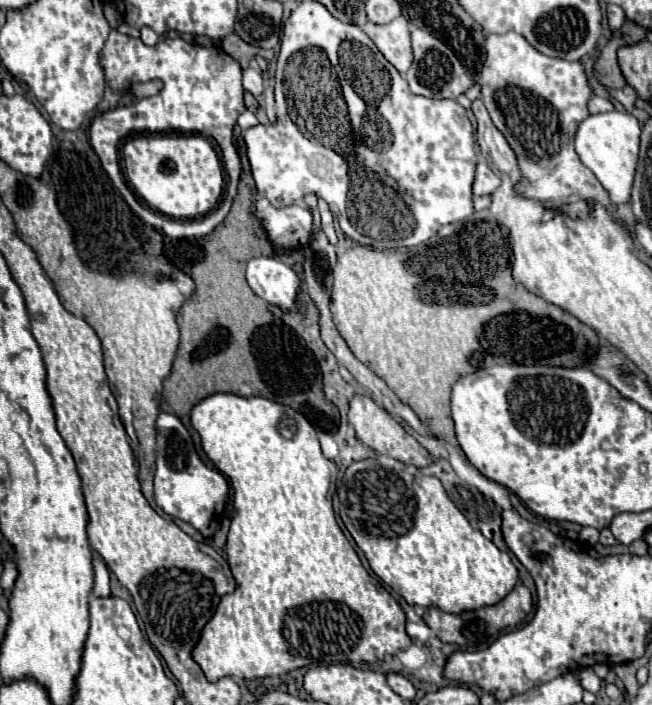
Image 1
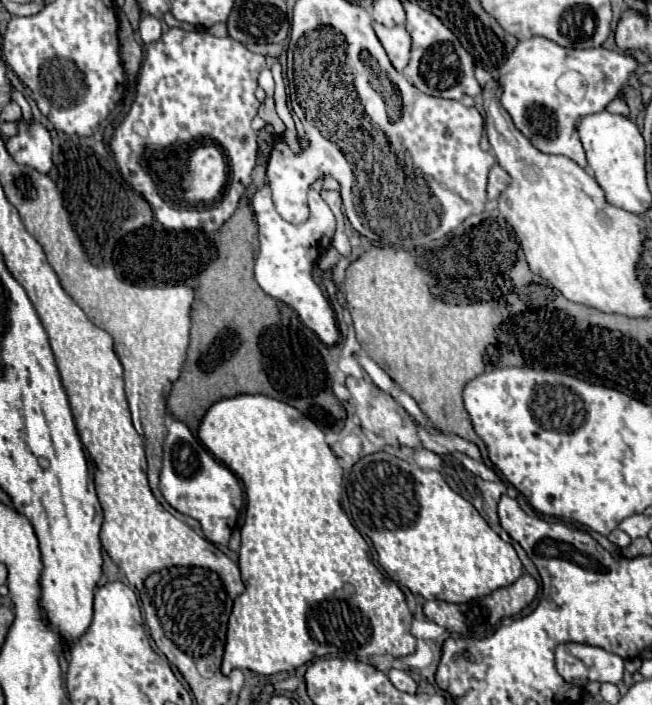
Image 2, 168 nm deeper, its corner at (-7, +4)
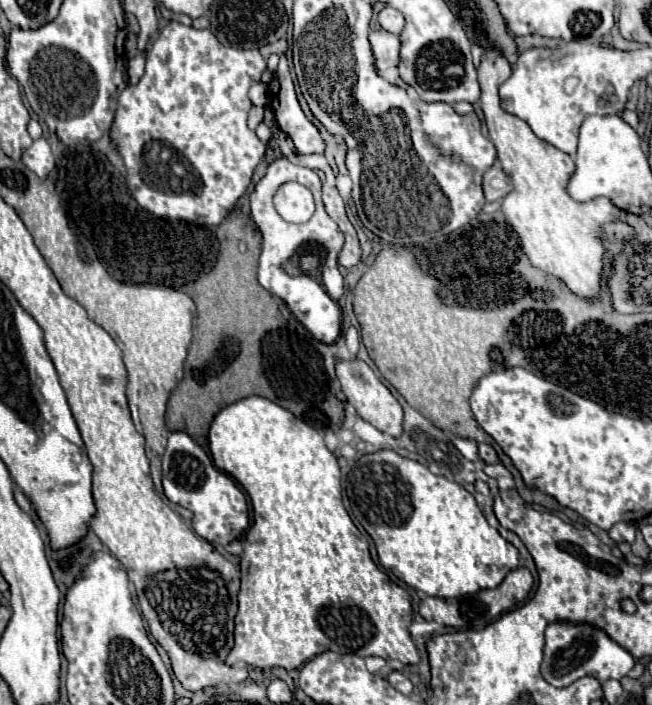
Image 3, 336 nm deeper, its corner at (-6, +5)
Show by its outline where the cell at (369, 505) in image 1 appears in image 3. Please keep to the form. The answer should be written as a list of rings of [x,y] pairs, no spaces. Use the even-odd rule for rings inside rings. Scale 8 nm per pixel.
[[[388,449],[362,455],[348,473],[346,495],[354,519],[374,539],[380,565],[392,571],[408,587],[424,591],[430,597],[454,599],[482,589],[494,589],[512,569],[518,567],[518,549],[488,525],[474,497],[458,483],[430,473],[418,461],[400,457]]]

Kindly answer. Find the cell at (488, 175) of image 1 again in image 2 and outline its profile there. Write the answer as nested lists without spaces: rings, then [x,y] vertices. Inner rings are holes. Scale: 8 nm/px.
[[[495,164],[489,172],[489,184],[487,184],[487,198],[493,200],[497,198],[505,188],[509,186],[509,174],[499,166]]]

